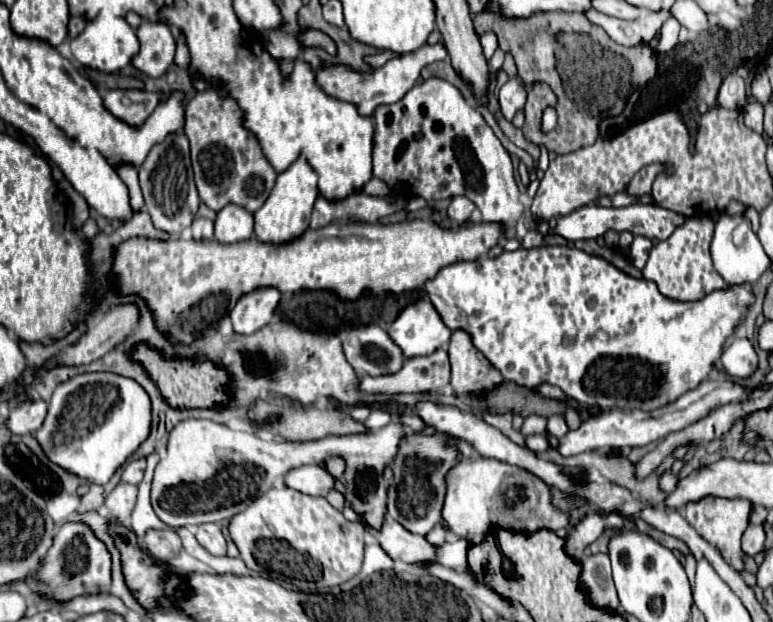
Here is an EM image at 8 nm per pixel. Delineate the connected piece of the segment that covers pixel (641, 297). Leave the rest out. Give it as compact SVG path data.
M572 244L540 246L540 248L532 248L532 250L518 248L516 252L502 252L496 258L482 256L472 262L456 262L456 264L442 268L434 278L426 280L424 292L430 298L436 312L440 314L440 318L444 320L444 324L450 330L466 330L472 336L472 342L476 344L476 348L492 362L492 366L496 370L502 372L504 380L512 380L512 382L526 386L526 388L534 388L534 386L546 382L546 384L562 388L566 392L566 396L570 396L586 406L596 404L604 410L608 410L608 408L620 408L620 410L640 408L646 412L652 412L656 408L662 408L662 406L678 400L684 392L696 388L702 380L706 380L710 376L710 372L714 370L714 364L718 362L720 354L724 352L724 346L736 334L736 328L740 326L748 308L754 304L754 292L748 284L728 284L724 290L714 290L714 292L706 294L702 300L694 300L694 302L670 300L660 294L658 286L652 280L632 278L626 272L618 270L608 260L604 260L602 256L588 254L584 250L574 248Z

